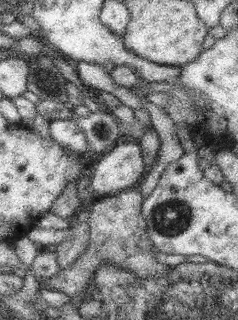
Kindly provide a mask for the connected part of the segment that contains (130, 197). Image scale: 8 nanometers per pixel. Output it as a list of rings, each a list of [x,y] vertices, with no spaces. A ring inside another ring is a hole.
[[[140,183],[117,194],[108,195],[102,201],[97,199],[94,201],[88,208],[90,216],[87,223],[90,238],[86,243],[86,251],[80,255],[80,259],[74,265],[60,269],[56,275],[42,280],[39,283],[40,287],[50,291],[62,291],[70,297],[80,295],[87,289],[90,279],[96,275],[98,266],[106,262],[127,267],[142,279],[150,276],[165,276],[170,272],[170,266],[165,266],[156,259],[156,252],[159,250],[154,247],[148,236],[147,223],[142,215],[142,205],[146,198],[140,191]]]

